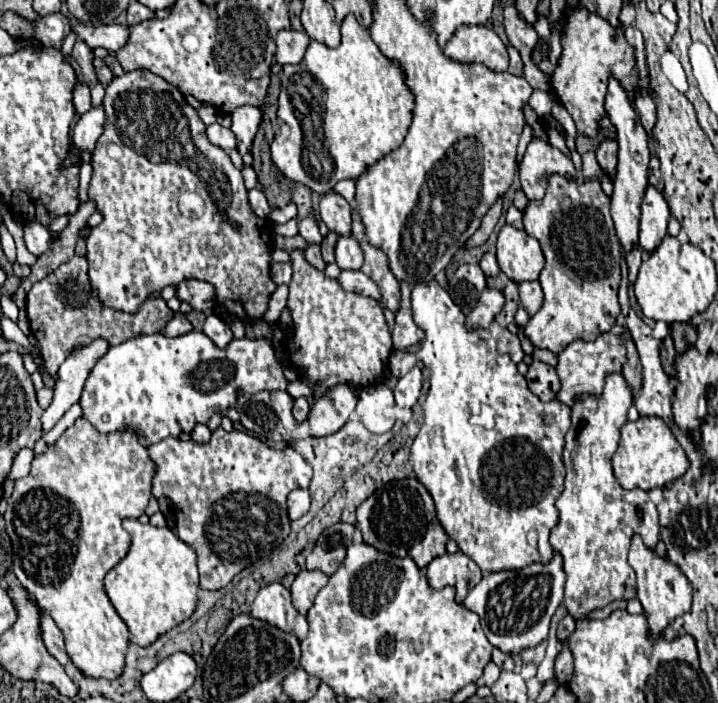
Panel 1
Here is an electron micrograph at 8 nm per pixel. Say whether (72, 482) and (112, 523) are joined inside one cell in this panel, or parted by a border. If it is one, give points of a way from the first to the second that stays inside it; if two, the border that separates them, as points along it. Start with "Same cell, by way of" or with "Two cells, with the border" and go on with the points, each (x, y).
Same cell, by way of (84, 510)

